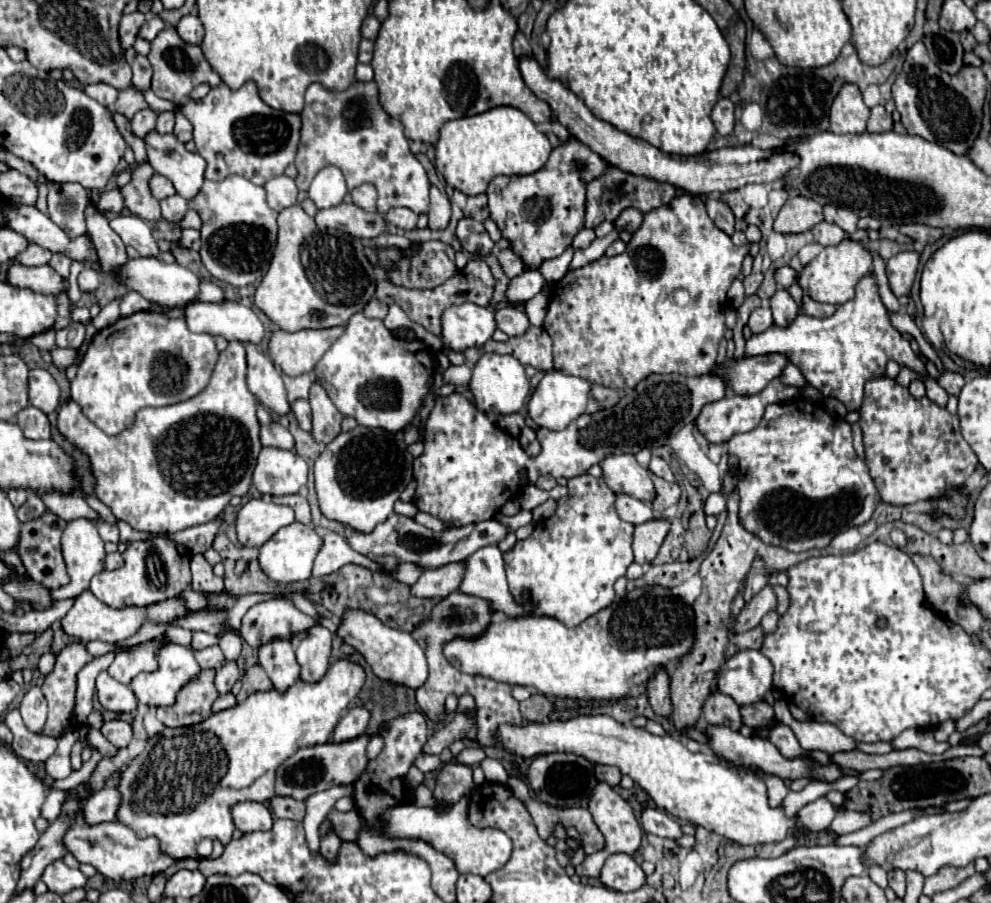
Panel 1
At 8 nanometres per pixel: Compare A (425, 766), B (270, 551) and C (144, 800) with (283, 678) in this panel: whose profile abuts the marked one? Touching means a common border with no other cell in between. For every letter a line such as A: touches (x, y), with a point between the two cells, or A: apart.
A: apart
B: apart
C: touches (287, 689)

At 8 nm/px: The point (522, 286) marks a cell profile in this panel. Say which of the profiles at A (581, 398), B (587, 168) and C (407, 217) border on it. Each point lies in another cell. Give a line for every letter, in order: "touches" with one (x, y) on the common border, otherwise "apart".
A: apart
B: touches (531, 268)
C: apart

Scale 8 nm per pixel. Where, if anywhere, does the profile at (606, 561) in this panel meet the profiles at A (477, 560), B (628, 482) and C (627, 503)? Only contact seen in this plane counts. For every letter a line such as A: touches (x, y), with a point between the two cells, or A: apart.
A: touches (511, 593)
B: touches (609, 486)
C: touches (619, 515)

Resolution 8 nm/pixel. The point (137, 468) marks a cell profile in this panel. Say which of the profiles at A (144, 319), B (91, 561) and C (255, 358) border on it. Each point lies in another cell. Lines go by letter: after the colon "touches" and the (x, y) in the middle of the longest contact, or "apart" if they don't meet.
A: touches (141, 409)
B: apart
C: touches (246, 374)

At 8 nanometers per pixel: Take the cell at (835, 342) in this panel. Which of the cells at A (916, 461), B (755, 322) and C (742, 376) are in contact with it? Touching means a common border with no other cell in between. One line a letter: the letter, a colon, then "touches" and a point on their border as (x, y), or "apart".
A: touches (864, 389)
B: touches (764, 330)
C: touches (770, 354)

